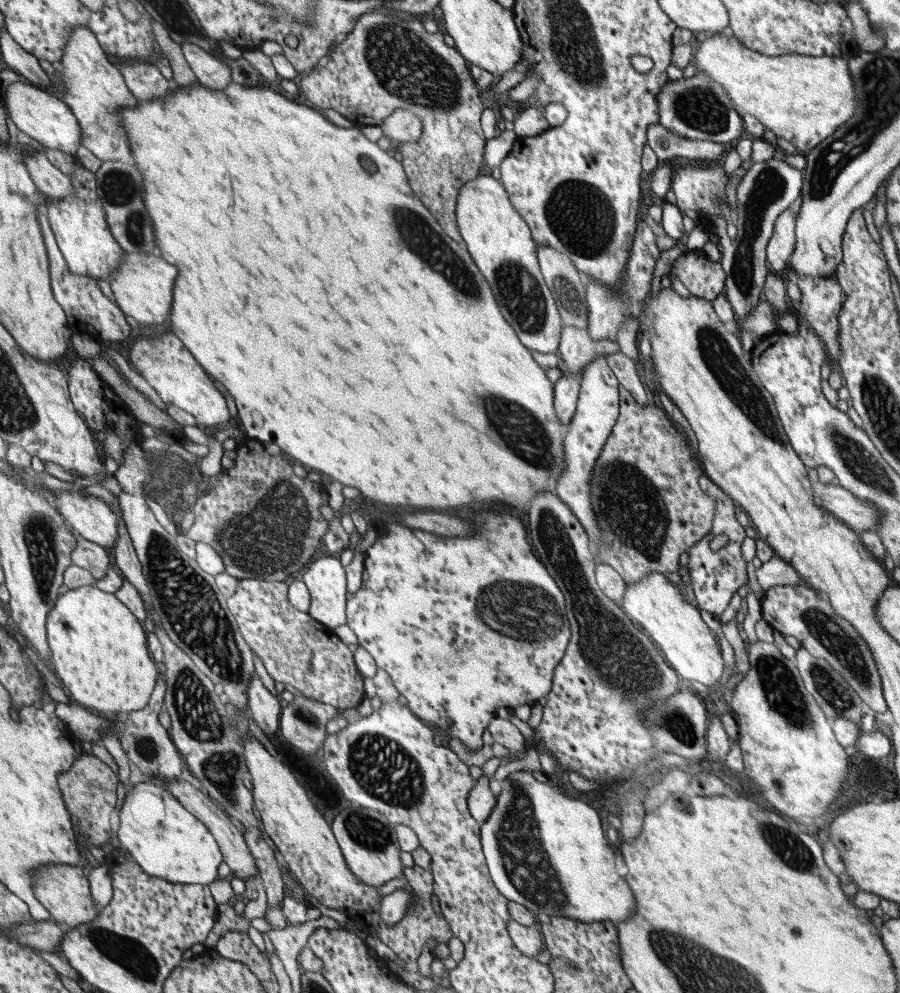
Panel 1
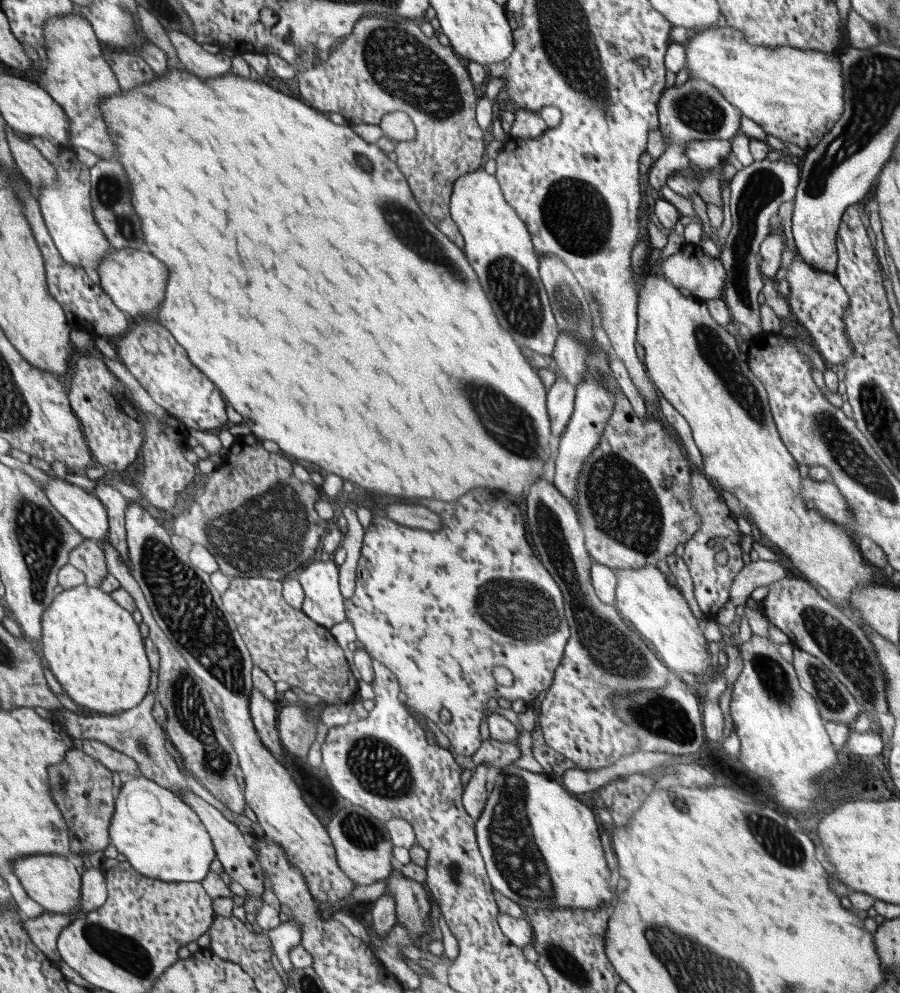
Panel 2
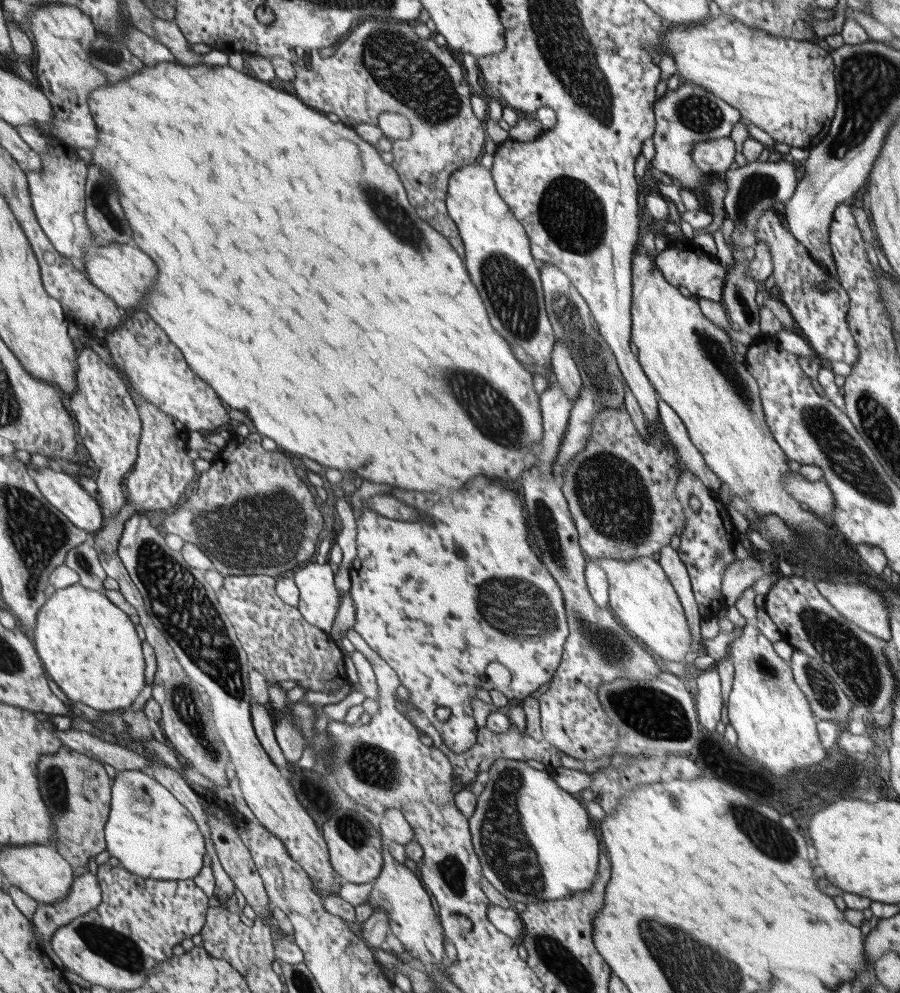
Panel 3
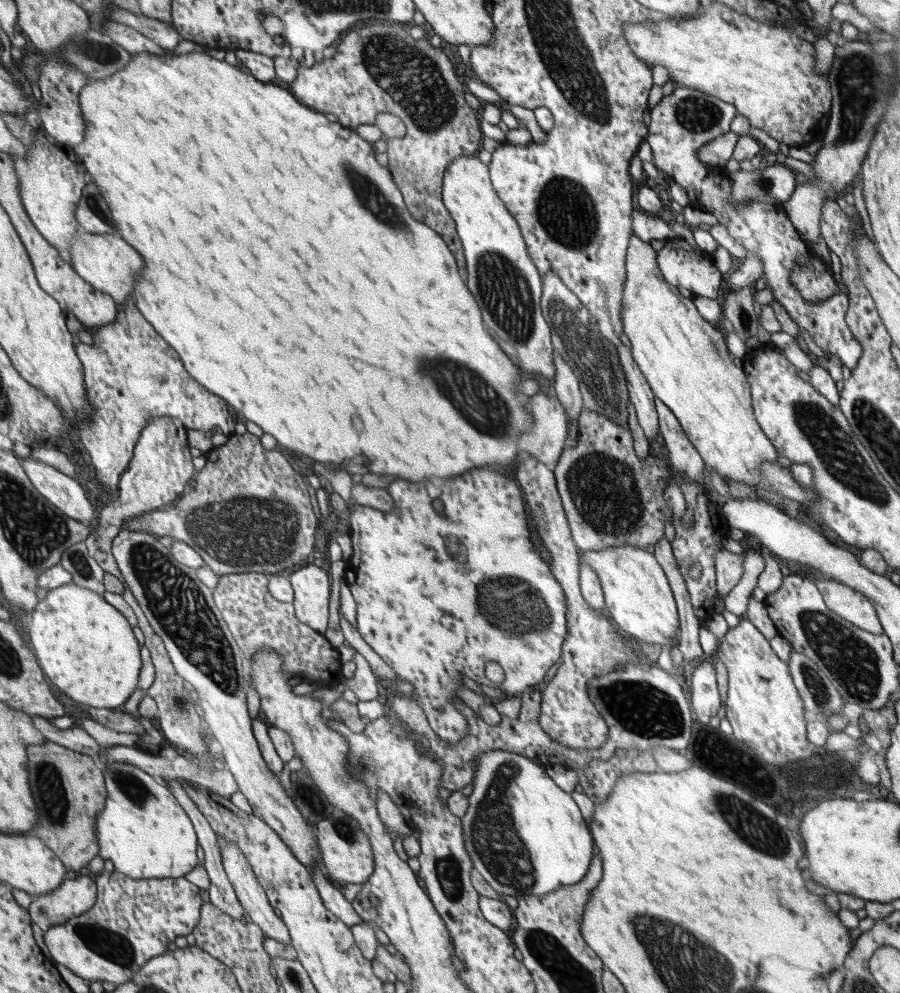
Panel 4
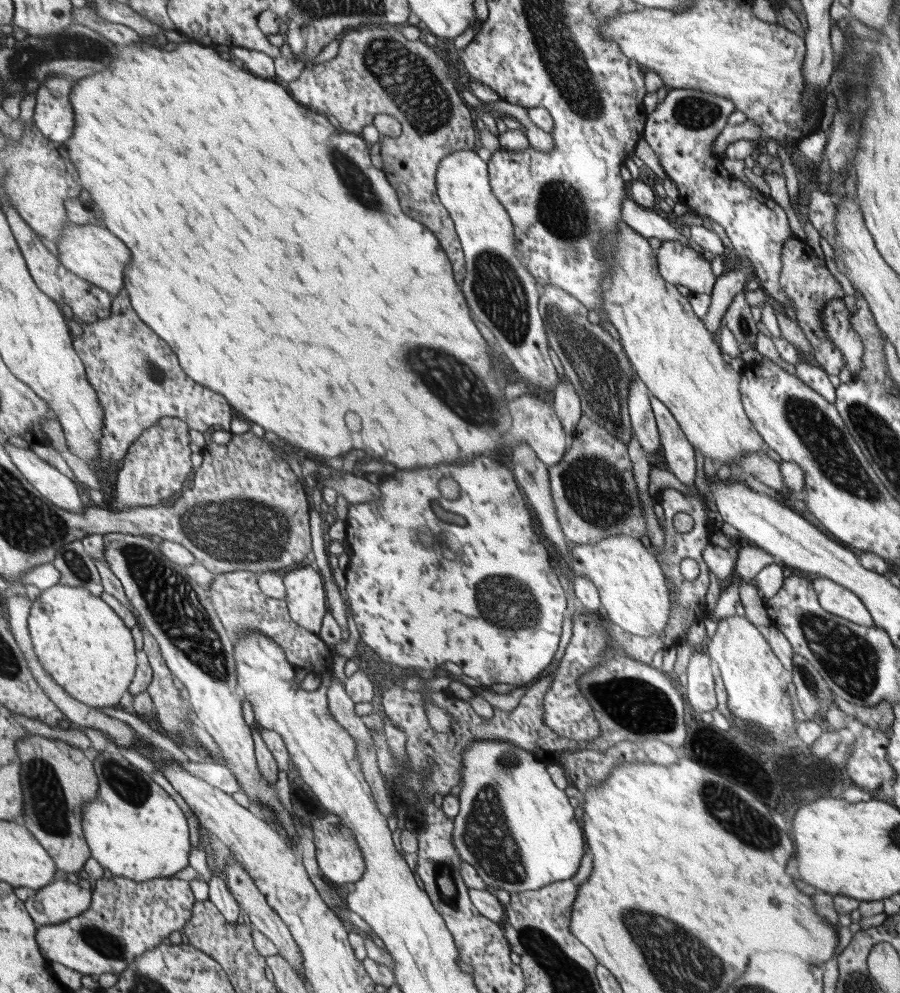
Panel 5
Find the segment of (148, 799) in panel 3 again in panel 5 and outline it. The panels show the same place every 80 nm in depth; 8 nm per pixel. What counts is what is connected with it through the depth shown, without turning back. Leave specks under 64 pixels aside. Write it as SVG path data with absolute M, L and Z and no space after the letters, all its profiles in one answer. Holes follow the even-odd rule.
M110 743L101 753L90 752L95 764L96 776L99 776L100 788L94 801L84 805L83 825L91 858L96 859L103 868L108 868L114 876L128 877L133 881L144 882L162 877L172 877L188 866L190 858L190 828L184 812L174 802L174 798L162 790L148 774L136 765L130 764L127 758L120 754L120 747Z

